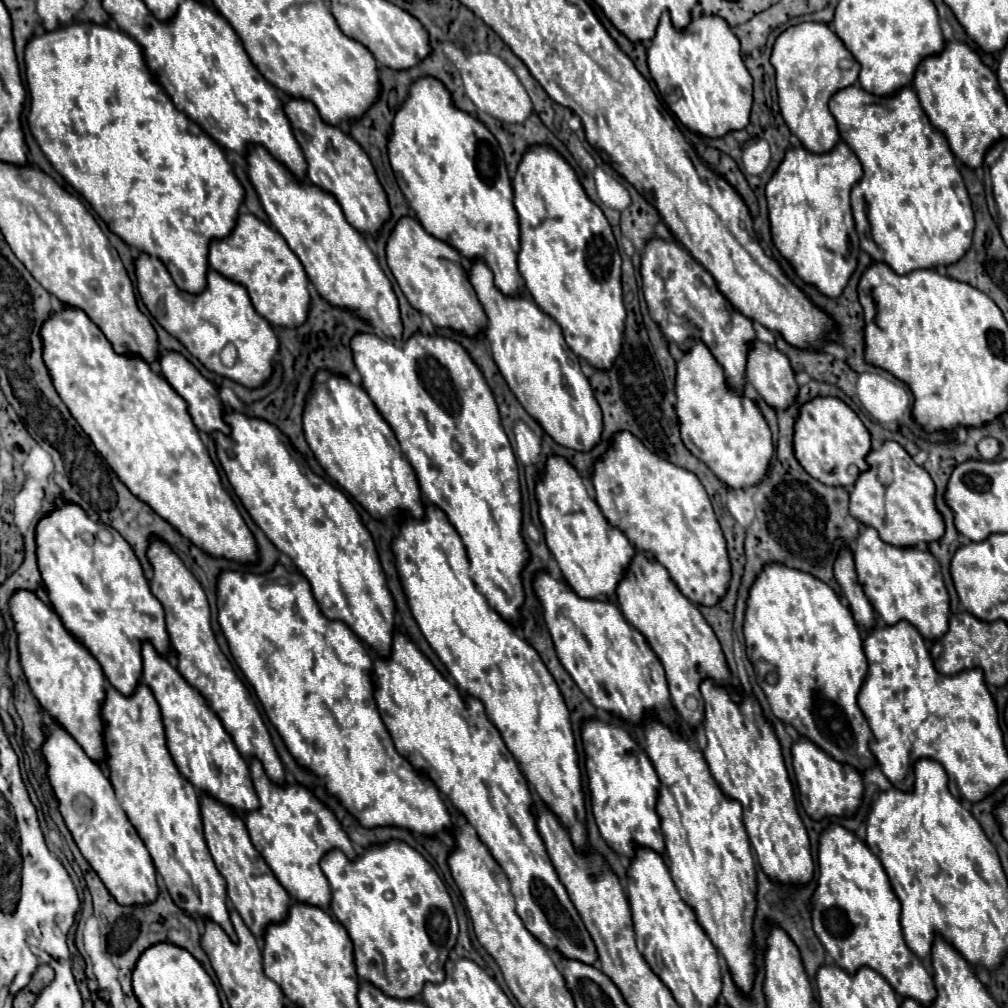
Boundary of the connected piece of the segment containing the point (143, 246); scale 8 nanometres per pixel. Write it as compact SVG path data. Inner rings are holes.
M78 23L78 25L68 25L68 27L60 27L52 33L44 33L44 35L36 35L30 39L30 43L26 45L26 81L28 81L28 89L30 89L30 115L28 115L28 125L30 131L34 135L34 139L38 141L40 149L44 151L46 159L52 163L52 167L64 177L64 181L68 185L74 187L74 191L78 195L82 195L92 209L106 221L108 229L112 233L116 233L126 245L148 253L156 259L160 259L164 263L164 267L170 271L174 283L182 289L182 291L190 291L192 295L198 295L200 291L204 291L206 287L206 273L208 273L208 247L212 239L224 239L232 233L236 219L238 219L238 209L244 201L244 187L240 185L240 181L236 179L222 147L212 141L202 129L200 125L192 123L184 113L180 113L172 99L168 97L168 93L164 93L162 85L156 81L156 77L152 75L152 71L148 69L144 55L142 55L142 47L136 45L136 41L124 33L120 33L118 29L112 27L104 27L104 25L94 25L94 23ZM196 251L206 251L206 261L196 259Z

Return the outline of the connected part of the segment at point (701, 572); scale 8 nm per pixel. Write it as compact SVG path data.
M624 431L614 437L602 461L596 463L596 475L592 475L592 483L596 489L596 503L602 509L606 521L612 527L620 529L636 547L636 551L644 553L652 561L662 563L668 569L670 579L686 599L696 605L712 607L726 595L732 579L726 539L714 515L708 493L704 491L696 475L680 467L672 467L672 463L668 463L666 459L652 455L652 451L648 451L638 439L632 439L632 435Z

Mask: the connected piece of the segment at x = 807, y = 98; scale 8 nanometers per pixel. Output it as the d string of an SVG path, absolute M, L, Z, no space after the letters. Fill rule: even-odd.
M800 23L796 27L786 29L776 39L774 51L772 51L772 65L776 69L776 89L778 89L780 111L782 111L786 125L790 127L790 131L802 141L804 149L808 149L810 153L832 151L840 141L840 133L838 133L832 113L828 111L828 101L834 93L838 93L840 89L846 89L858 81L860 65L856 63L852 53L844 47L844 43L840 43L840 37L826 23ZM840 61L850 61L850 69L840 69Z

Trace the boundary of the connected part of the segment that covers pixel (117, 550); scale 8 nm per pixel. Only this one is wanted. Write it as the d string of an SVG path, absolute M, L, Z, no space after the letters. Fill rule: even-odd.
M64 503L38 523L36 543L38 543L38 567L46 583L46 591L54 605L54 611L62 619L62 625L94 655L106 679L116 691L120 691L124 697L134 695L142 679L142 643L146 641L152 643L162 657L172 655L172 647L166 633L164 609L160 601L152 595L148 579L144 577L142 565L136 559L132 547L128 547L128 543L120 539L120 533L116 529L104 527L104 523L94 523L74 503ZM82 533L92 533L94 543L88 545L82 539Z

